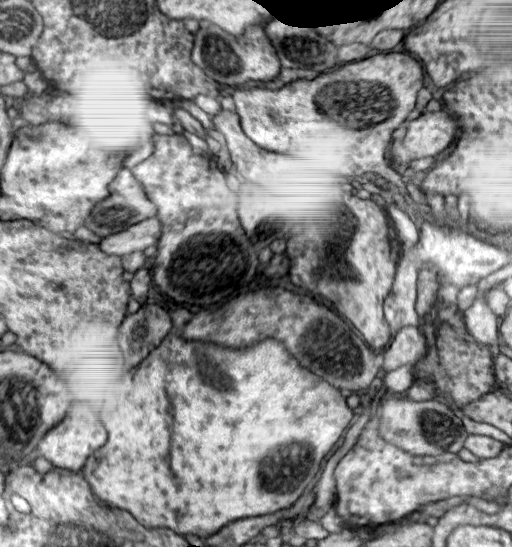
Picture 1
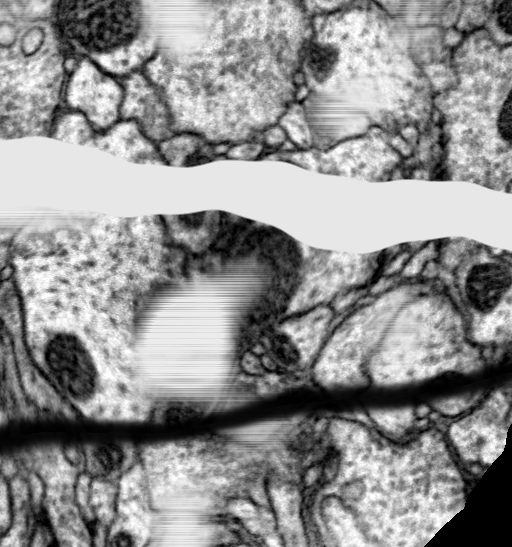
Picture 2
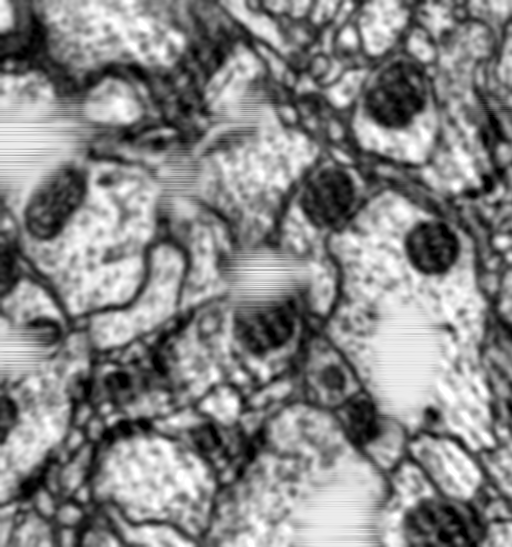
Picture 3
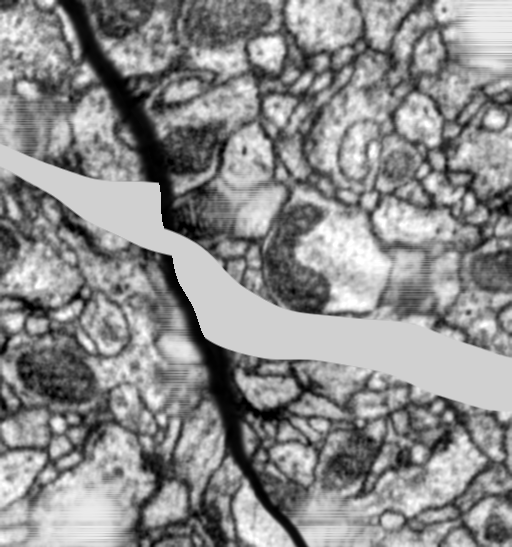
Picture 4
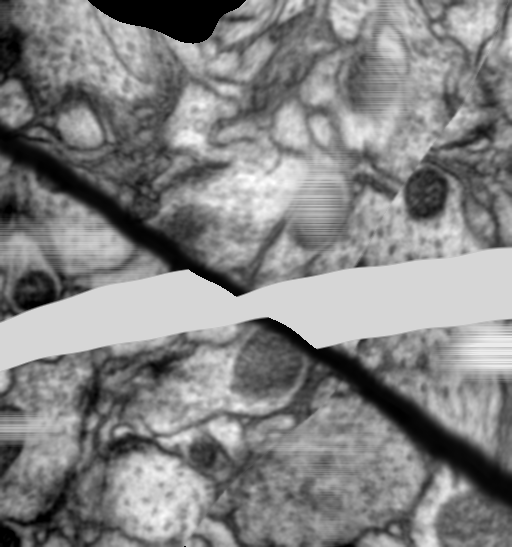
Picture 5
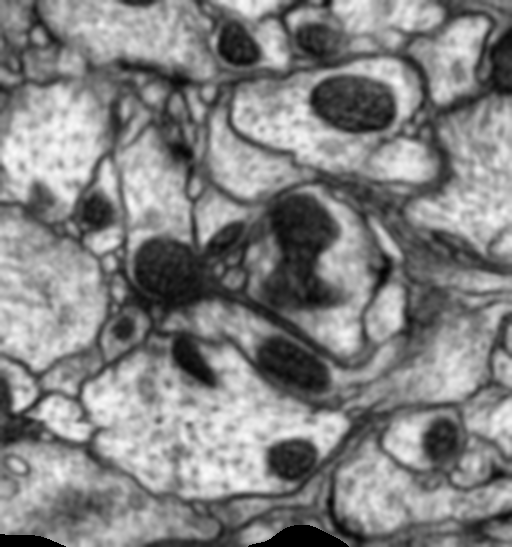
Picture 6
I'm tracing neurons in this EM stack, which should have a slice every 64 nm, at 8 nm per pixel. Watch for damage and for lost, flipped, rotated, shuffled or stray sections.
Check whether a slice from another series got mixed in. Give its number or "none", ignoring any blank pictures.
4

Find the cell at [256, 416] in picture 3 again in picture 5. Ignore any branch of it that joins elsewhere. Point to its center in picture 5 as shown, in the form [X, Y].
[255, 437]

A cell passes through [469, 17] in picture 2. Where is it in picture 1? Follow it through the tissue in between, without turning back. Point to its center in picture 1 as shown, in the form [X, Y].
[1, 65]

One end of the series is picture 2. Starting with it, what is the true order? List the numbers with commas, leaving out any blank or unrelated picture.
2, 6, 1, 5, 3

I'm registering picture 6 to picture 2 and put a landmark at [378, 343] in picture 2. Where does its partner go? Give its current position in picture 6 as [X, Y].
[252, 144]

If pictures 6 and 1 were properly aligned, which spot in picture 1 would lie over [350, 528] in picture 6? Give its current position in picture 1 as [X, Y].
[359, 522]

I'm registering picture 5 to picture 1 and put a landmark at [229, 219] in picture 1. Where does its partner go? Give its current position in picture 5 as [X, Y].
[223, 355]

